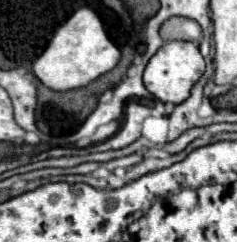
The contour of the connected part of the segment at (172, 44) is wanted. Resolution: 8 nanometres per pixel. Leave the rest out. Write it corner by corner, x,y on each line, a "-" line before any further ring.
168,41
148,61
148,65
144,69
144,87
154,97
158,97
162,103
178,105
184,99
188,99
192,85
200,79
202,73
204,73
204,59
202,59
196,43
190,43
190,41

